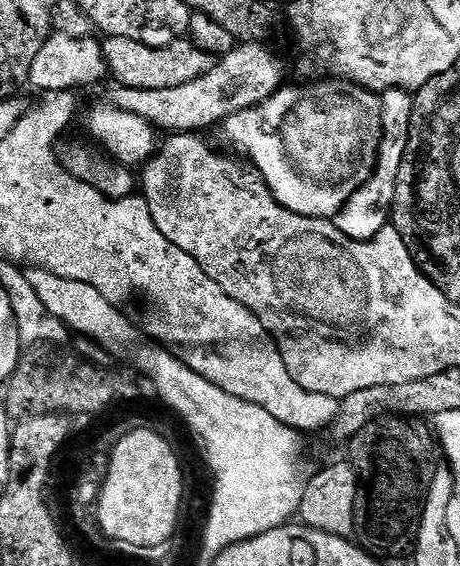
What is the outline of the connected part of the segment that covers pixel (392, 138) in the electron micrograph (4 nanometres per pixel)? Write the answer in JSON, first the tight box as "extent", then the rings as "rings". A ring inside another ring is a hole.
{"extent":[338,88,414,240],"rings":[[[389,88],[381,93],[381,144],[377,165],[372,178],[358,193],[349,200],[338,215],[339,228],[354,240],[370,240],[379,231],[387,227],[395,200],[396,178],[406,156],[407,142],[410,137],[411,114],[414,109],[413,95],[402,88]]]}

